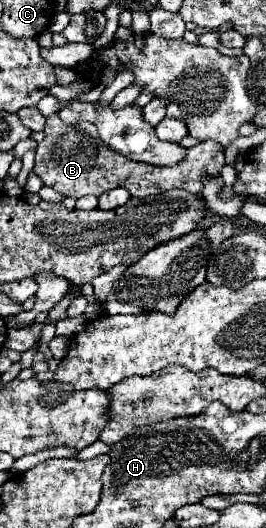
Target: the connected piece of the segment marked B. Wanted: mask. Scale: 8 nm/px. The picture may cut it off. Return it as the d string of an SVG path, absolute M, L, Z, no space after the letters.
M52 115L46 119L44 135L44 141L36 147L36 161L32 173L38 175L44 185L74 199L84 195L98 197L114 187L126 187L132 197L148 197L178 187L190 191L192 195L202 195L204 175L214 169L214 179L220 177L220 171L225 164L225 149L211 139L188 149L186 157L180 163L170 167L158 167L148 163L136 163L124 159L124 155L116 151L108 151L108 147L100 143L100 137L96 135L96 127L92 127L92 123L66 125L58 115Z

